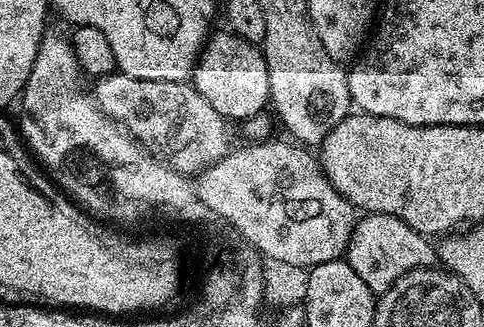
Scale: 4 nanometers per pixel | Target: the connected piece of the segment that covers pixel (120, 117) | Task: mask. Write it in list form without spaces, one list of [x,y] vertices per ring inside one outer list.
[[[114,72],[107,77],[100,77],[94,84],[96,84],[95,90],[93,89],[95,103],[113,121],[118,122],[136,142],[141,143],[147,153],[154,154],[156,158],[166,162],[181,174],[196,175],[200,170],[206,170],[208,166],[220,162],[233,149],[232,123],[222,118],[217,108],[213,108],[213,104],[209,104],[209,100],[205,100],[205,96],[201,96],[201,92],[197,92],[190,81],[137,80],[133,76]]]

